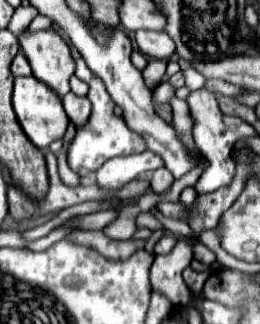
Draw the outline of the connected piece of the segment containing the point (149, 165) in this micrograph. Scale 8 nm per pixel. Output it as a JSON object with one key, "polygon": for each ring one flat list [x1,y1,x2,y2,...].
{"polygon":[[145,151,139,155,127,155,127,157,115,157,115,159,109,159,97,171,97,185,103,191,115,193,129,181,151,175,155,169,163,165,165,165,163,159,153,151]]}

